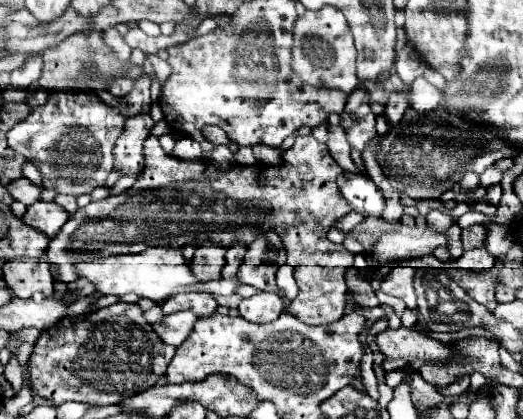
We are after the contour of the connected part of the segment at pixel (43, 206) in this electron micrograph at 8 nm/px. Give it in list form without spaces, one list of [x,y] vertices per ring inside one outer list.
[[[43,201],[27,207],[27,213],[23,215],[25,225],[41,231],[49,239],[53,239],[59,233],[59,229],[67,219],[69,215],[57,203],[43,203]]]

